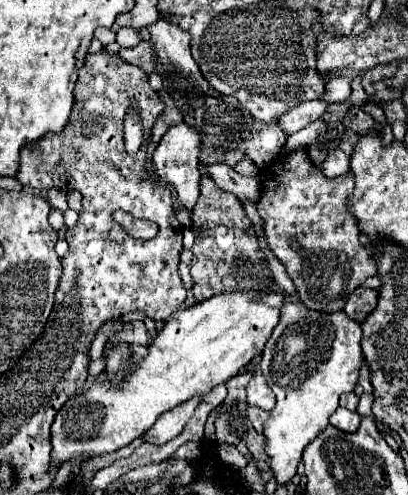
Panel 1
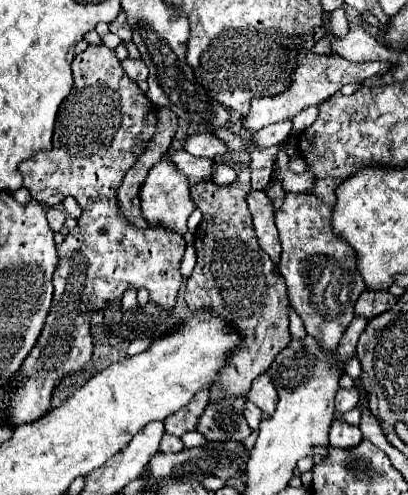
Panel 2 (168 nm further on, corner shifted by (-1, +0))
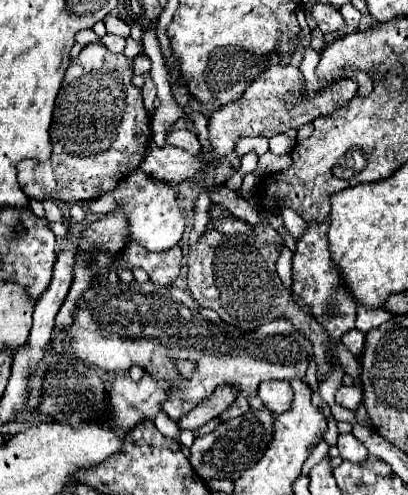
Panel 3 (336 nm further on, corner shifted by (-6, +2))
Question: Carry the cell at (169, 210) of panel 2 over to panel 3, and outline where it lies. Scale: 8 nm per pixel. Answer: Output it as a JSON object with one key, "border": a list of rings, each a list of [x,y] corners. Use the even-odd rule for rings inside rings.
{"border":[[[136,169],[132,175],[128,175],[124,181],[116,185],[114,191],[104,193],[100,199],[82,203],[86,211],[92,213],[110,213],[116,207],[122,207],[122,211],[128,217],[128,229],[130,229],[130,241],[140,243],[146,251],[162,253],[178,245],[182,239],[182,233],[186,229],[186,217],[182,213],[182,201],[174,195],[174,189],[166,183],[150,179],[142,169]]]}

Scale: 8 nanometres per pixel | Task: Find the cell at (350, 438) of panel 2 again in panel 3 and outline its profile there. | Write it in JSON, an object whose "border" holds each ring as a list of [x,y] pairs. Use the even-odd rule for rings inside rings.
{"border":[[[344,433],[338,437],[338,451],[340,451],[340,457],[344,461],[350,461],[350,463],[362,463],[366,457],[368,457],[368,451],[366,447],[362,445],[362,441],[358,441],[352,433]]]}

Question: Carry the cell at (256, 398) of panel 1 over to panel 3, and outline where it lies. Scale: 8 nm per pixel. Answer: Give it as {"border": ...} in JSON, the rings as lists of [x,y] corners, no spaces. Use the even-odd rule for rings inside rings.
{"border":[[[264,381],[258,389],[258,395],[260,395],[262,403],[278,415],[278,413],[284,413],[290,409],[294,391],[288,381]]]}

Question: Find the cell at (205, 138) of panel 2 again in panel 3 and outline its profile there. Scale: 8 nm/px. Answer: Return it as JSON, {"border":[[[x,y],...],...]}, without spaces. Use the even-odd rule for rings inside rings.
{"border":[[[174,129],[174,131],[168,131],[166,135],[166,143],[174,145],[174,147],[180,147],[192,155],[196,155],[200,151],[200,141],[196,137],[196,133],[188,131],[188,129]]]}

